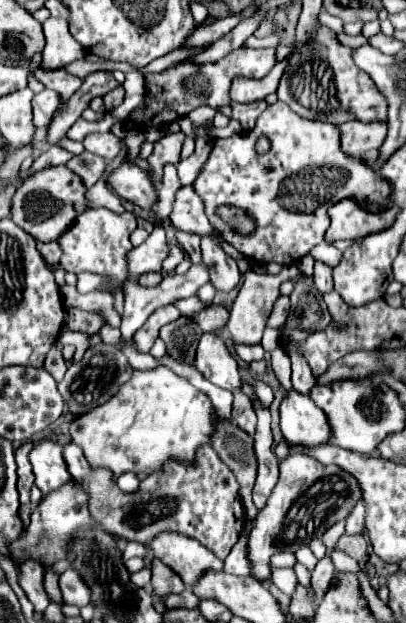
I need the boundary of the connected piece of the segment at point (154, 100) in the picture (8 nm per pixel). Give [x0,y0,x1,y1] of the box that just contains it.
[128,48,276,126]

